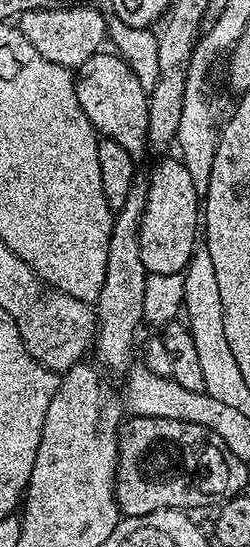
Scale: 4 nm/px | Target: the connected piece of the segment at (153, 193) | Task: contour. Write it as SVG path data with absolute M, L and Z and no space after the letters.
M179 158L164 159L146 180L146 205L140 218L140 252L148 275L181 273L191 260L202 223L202 195L194 189L194 181Z

